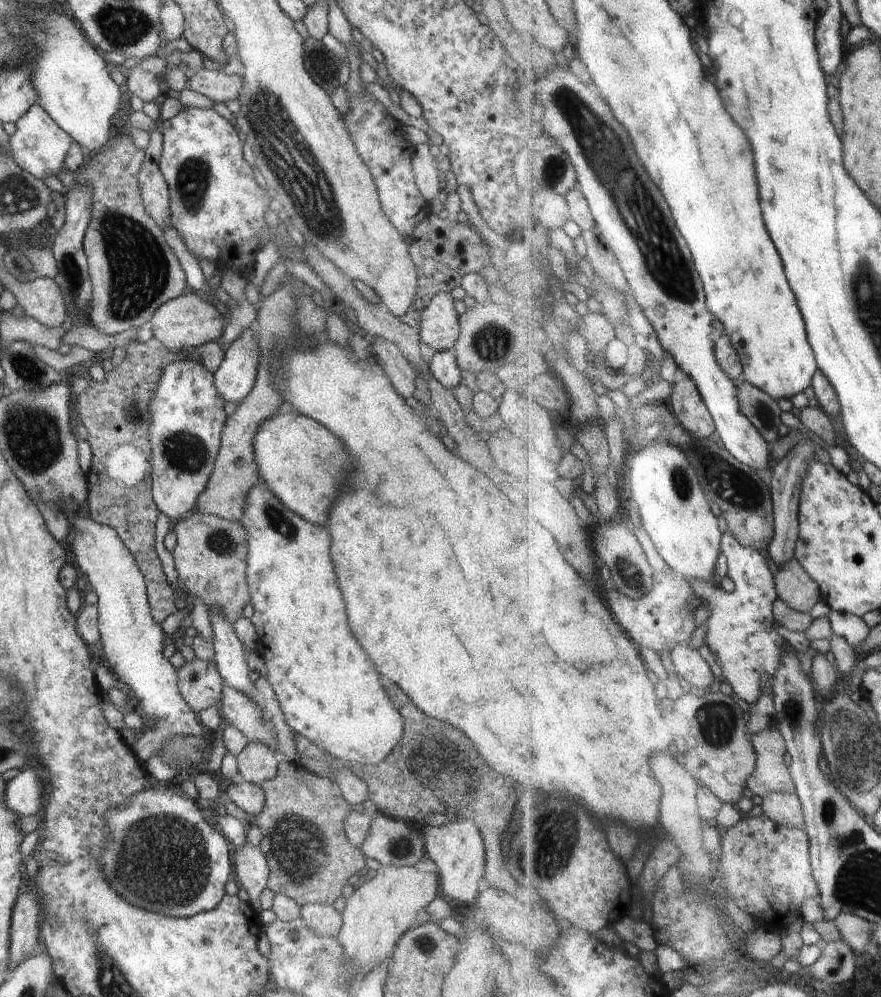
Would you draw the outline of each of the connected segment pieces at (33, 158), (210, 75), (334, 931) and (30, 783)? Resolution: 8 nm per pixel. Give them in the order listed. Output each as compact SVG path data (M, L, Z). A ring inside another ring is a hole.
M36 104L28 109L28 112L21 116L16 122L16 131L9 136L9 148L15 163L26 172L29 172L37 179L44 180L48 176L58 176L60 168L63 167L68 149L73 143L69 134L66 134L51 119L51 116Z
M202 68L190 80L187 80L187 88L198 94L204 94L206 98L214 100L215 103L225 103L228 100L239 98L243 92L244 83L242 75Z
M307 904L301 907L301 919L318 936L336 937L343 925L343 918L332 905Z
M34 768L22 770L16 778L12 776L12 780L6 784L6 794L4 794L6 806L12 812L16 812L19 817L42 813L40 788L42 785L38 780L38 774L34 772Z

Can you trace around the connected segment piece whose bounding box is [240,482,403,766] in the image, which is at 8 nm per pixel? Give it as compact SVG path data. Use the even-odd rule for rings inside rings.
M262 482L249 490L240 522L247 534L247 585L251 598L248 618L254 625L258 636L255 652L264 659L267 668L266 679L277 696L277 701L288 726L294 733L305 736L310 742L319 746L323 751L329 752L334 758L342 760L342 762L350 761L365 766L381 763L403 737L403 718L398 710L392 706L392 702L388 700L388 696L386 696L386 692L380 684L380 676L374 670L374 664L370 662L366 652L360 648L356 638L350 634L348 618L346 618L346 606L344 606L342 592L336 584L336 574L334 574L334 568L332 568L332 562L330 562L330 536L326 534L326 528L320 528L318 525L314 526L305 518L292 512L271 493L267 484Z

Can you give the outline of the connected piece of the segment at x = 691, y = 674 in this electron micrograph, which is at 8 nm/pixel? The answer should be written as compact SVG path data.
M680 645L670 655L674 659L678 674L692 685L701 689L706 688L706 691L708 691L716 684L714 670L699 649L690 648L688 645Z

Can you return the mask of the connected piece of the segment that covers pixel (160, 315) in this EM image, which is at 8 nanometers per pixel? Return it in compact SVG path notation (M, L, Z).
M189 293L162 304L153 314L149 327L153 330L153 336L163 344L165 349L174 351L199 348L210 341L219 342L225 325L223 316L211 302L196 293Z

